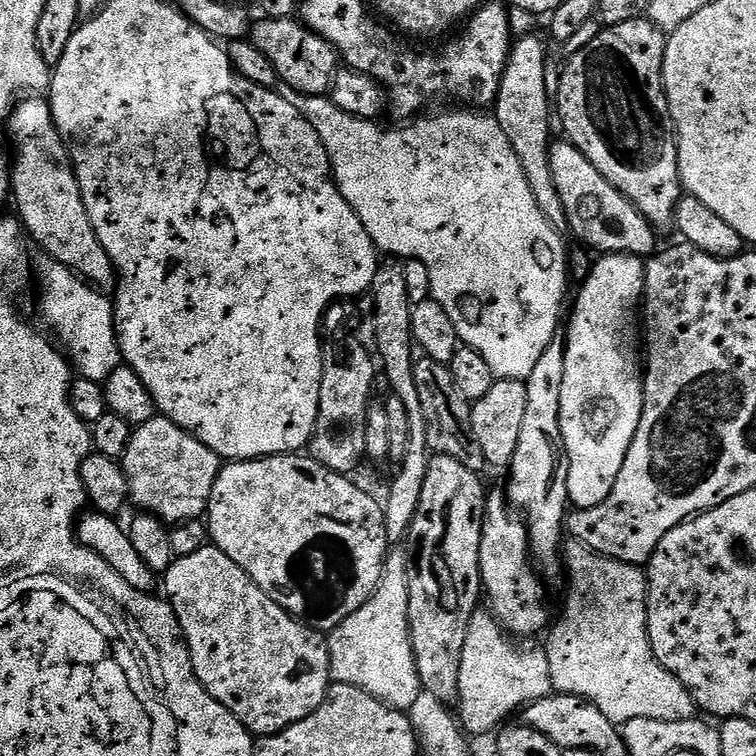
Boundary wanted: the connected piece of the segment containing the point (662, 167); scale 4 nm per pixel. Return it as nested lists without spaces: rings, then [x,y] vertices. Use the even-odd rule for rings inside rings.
[[[641,18],[639,20],[631,20],[630,22],[622,22],[605,27],[598,34],[598,38],[594,38],[594,42],[590,42],[590,46],[586,46],[586,50],[578,50],[578,54],[567,57],[568,65],[564,68],[564,73],[560,76],[560,85],[554,88],[554,108],[558,113],[558,120],[564,123],[564,132],[567,143],[572,144],[578,150],[582,150],[582,154],[586,154],[586,158],[590,158],[594,170],[598,170],[598,174],[602,174],[602,178],[606,178],[606,182],[610,182],[610,186],[614,186],[614,190],[621,192],[629,202],[635,206],[638,211],[644,215],[652,227],[657,230],[663,230],[664,227],[671,225],[676,219],[676,207],[680,204],[682,195],[682,185],[680,182],[680,167],[678,166],[678,146],[676,145],[676,127],[672,121],[670,114],[670,106],[666,98],[666,86],[664,85],[664,55],[666,54],[666,46],[668,45],[668,36],[658,26],[654,26],[651,20]]]

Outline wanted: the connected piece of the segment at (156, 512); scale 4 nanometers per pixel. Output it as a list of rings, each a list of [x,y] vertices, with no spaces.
[[[156,415],[150,422],[135,425],[130,446],[122,461],[124,473],[128,479],[128,495],[133,505],[137,504],[141,513],[157,516],[169,526],[182,525],[190,520],[199,520],[208,511],[210,494],[214,490],[214,482],[218,478],[222,461],[210,446],[206,446],[198,438],[194,438],[186,430],[182,430],[165,416]]]

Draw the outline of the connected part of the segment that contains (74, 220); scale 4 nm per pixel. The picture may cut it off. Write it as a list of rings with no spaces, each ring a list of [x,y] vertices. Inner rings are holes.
[[[44,98],[21,99],[6,128],[12,131],[12,148],[16,151],[16,160],[14,156],[10,164],[10,196],[14,208],[16,204],[20,211],[18,219],[31,243],[36,243],[47,259],[57,260],[93,288],[105,294],[111,293],[118,283],[116,268],[110,262],[110,254],[102,250],[90,214],[86,214],[86,202],[82,202],[82,190],[78,186],[68,147],[62,134],[58,134],[51,103]]]

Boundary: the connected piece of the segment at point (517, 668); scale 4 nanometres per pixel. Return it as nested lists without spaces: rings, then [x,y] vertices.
[[[478,610],[470,618],[462,670],[458,674],[458,719],[469,737],[495,733],[511,712],[519,713],[550,694],[547,651],[535,652],[512,643],[516,643],[513,637],[501,628],[491,612]]]

